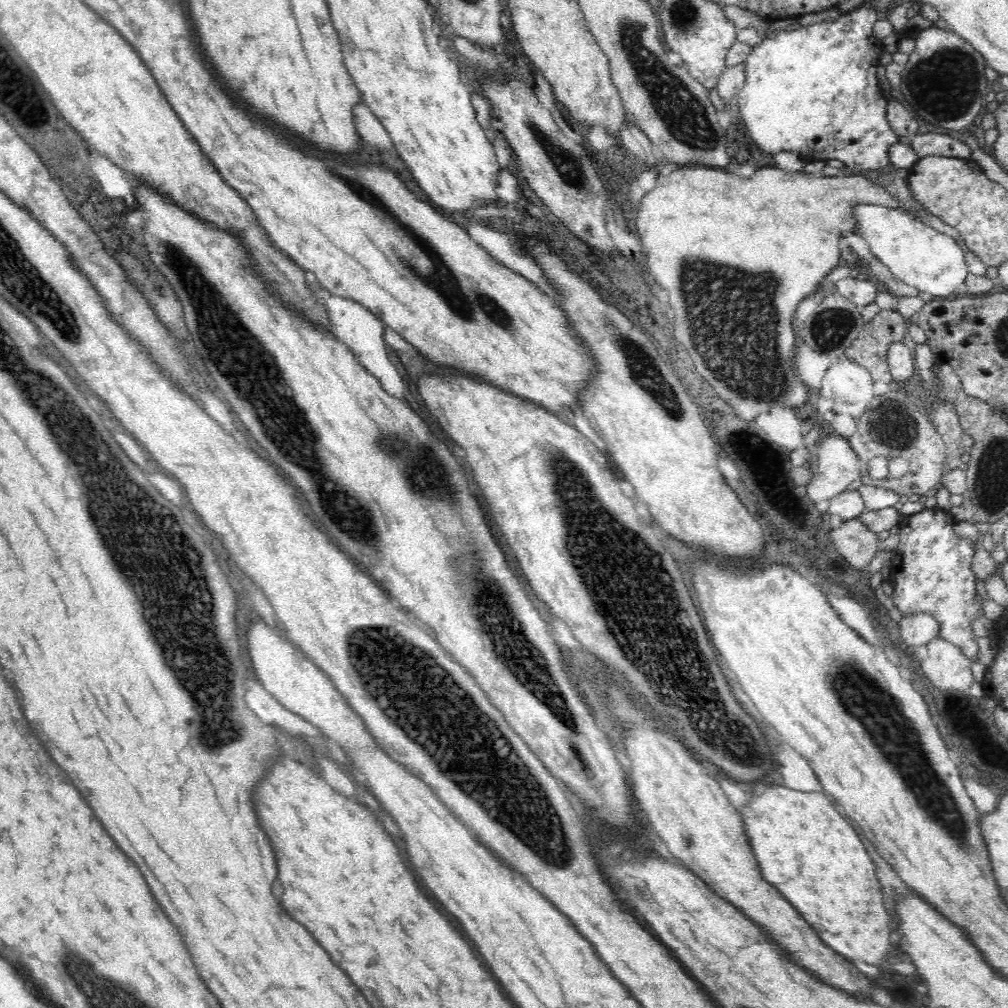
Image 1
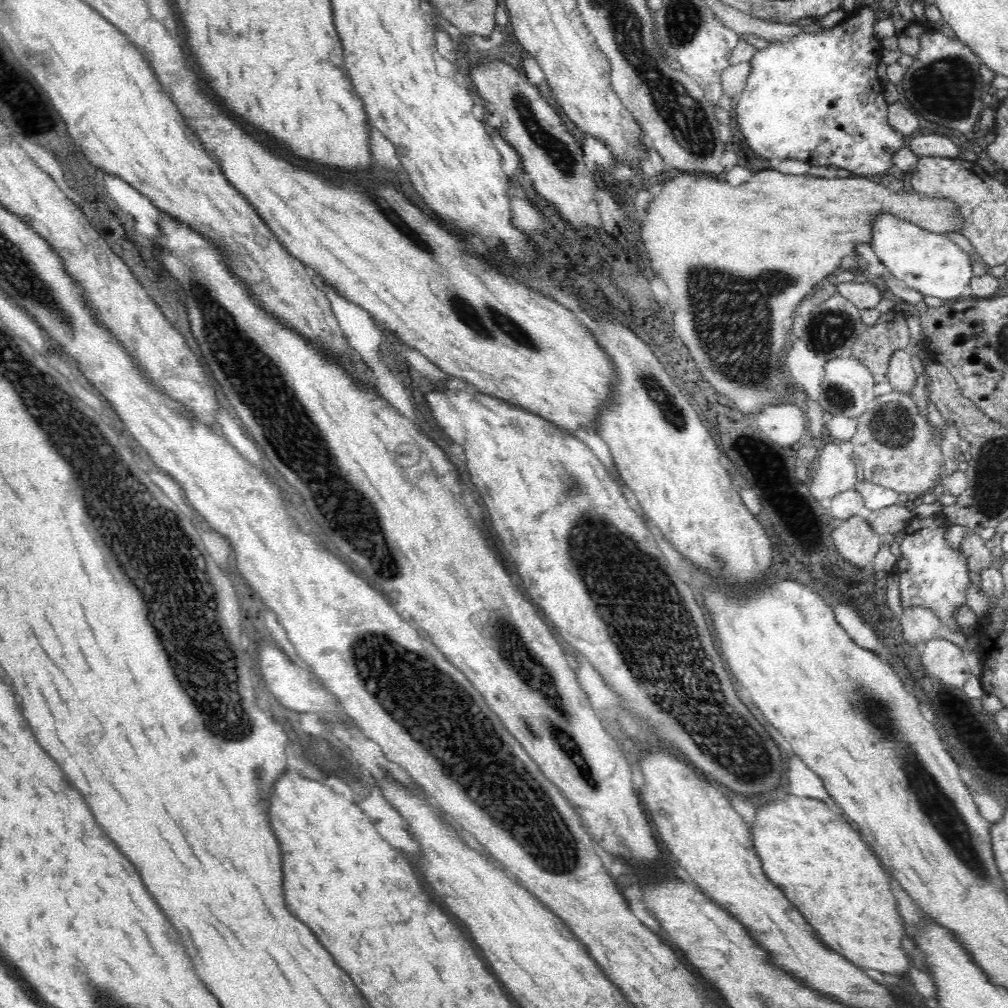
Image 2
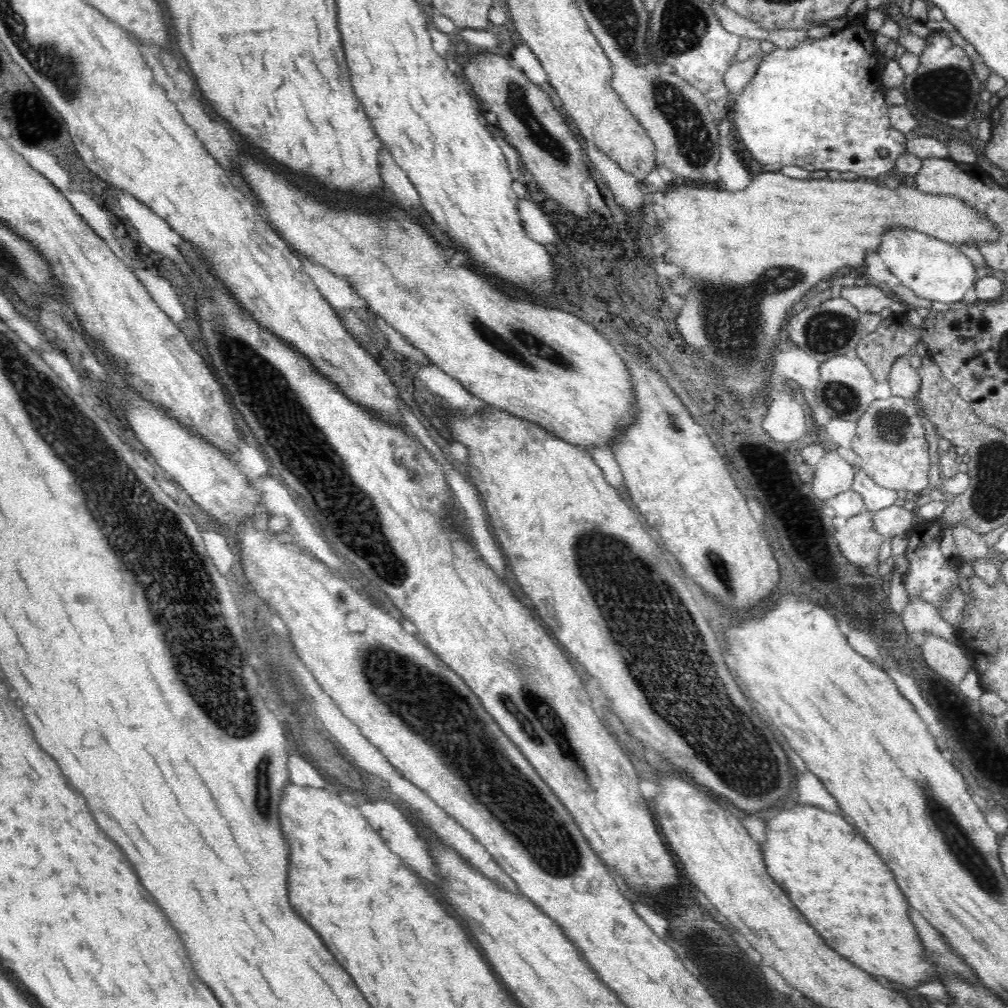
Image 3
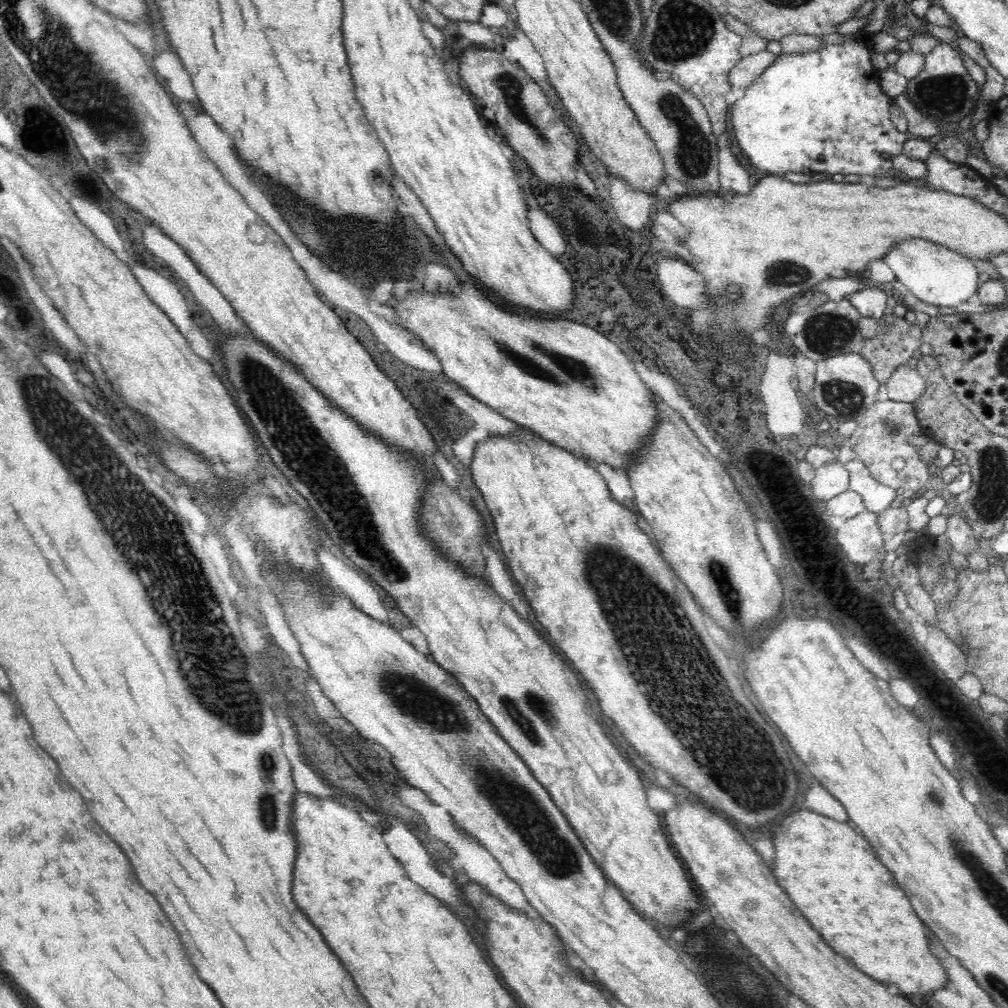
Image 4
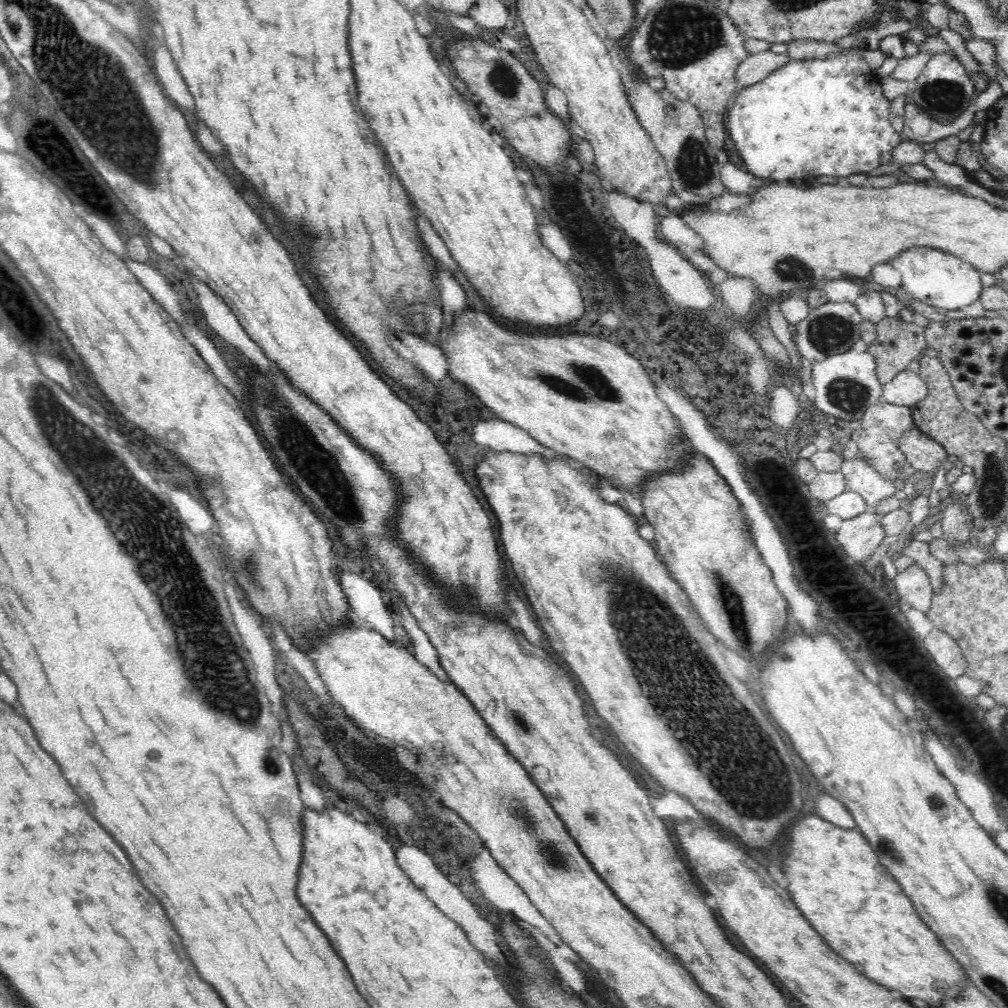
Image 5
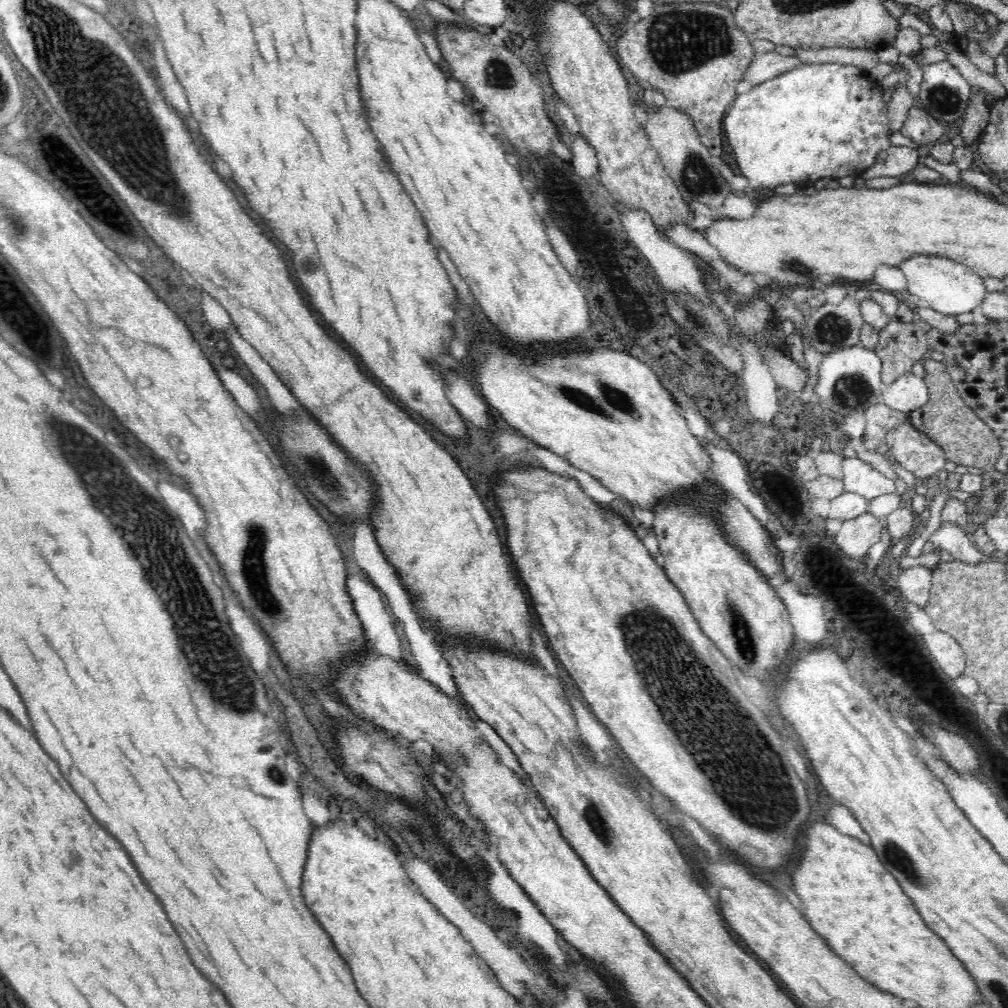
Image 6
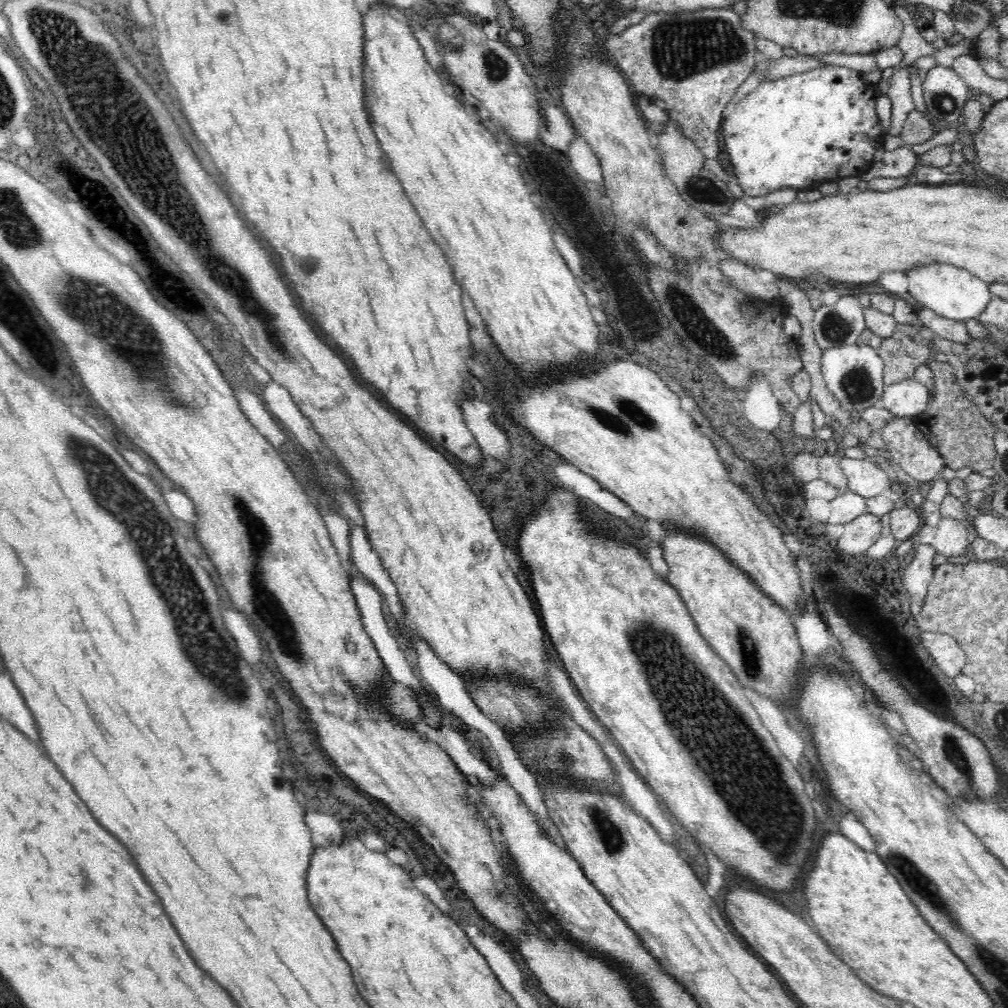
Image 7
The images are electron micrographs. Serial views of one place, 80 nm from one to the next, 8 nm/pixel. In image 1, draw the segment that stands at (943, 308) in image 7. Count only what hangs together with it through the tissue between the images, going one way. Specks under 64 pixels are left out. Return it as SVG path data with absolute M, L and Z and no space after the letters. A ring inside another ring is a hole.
M858 203L853 208L853 217L857 222L857 233L870 246L872 254L878 257L898 280L933 296L957 296L954 290L964 283L970 274L965 263L964 245L922 223L920 218L902 207L896 209L878 204Z

